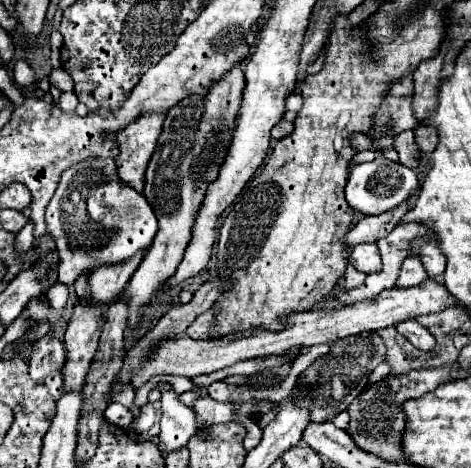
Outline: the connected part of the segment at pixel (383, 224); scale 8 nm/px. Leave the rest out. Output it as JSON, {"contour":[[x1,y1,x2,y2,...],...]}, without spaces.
{"contour":[[403,202,395,210,387,210,385,214,365,216,347,234,345,240,347,240,349,248,353,248,357,244,363,244,363,242,377,242,379,238,387,236,399,224,403,214,407,214,407,210,409,210,409,202]]}

